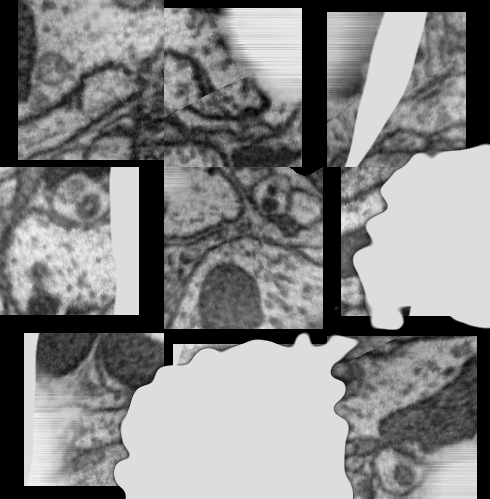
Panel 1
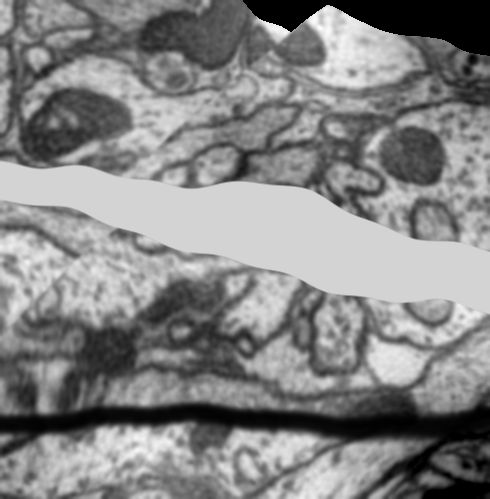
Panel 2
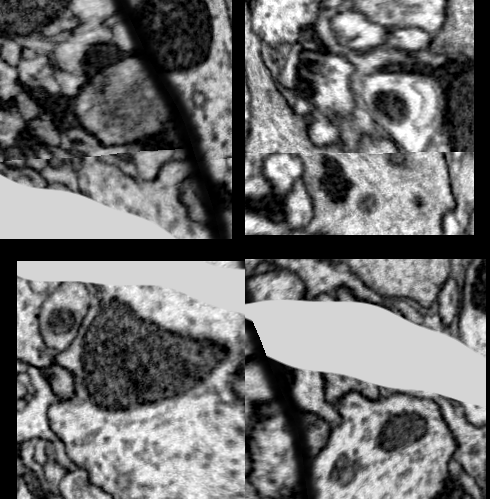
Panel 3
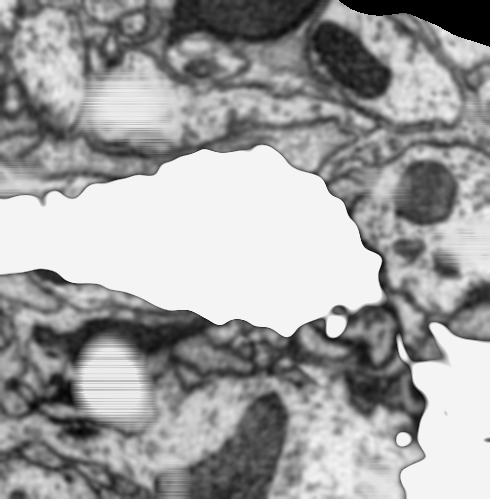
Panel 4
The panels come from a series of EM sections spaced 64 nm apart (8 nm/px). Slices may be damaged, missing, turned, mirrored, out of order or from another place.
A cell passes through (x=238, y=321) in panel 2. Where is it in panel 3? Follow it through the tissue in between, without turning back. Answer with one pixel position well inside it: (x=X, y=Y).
(x=308, y=393)

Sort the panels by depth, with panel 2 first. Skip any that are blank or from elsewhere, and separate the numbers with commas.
2, 1, 4, 3

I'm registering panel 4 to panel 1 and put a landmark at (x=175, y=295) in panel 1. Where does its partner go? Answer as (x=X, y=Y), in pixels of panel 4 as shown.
(x=373, y=176)

